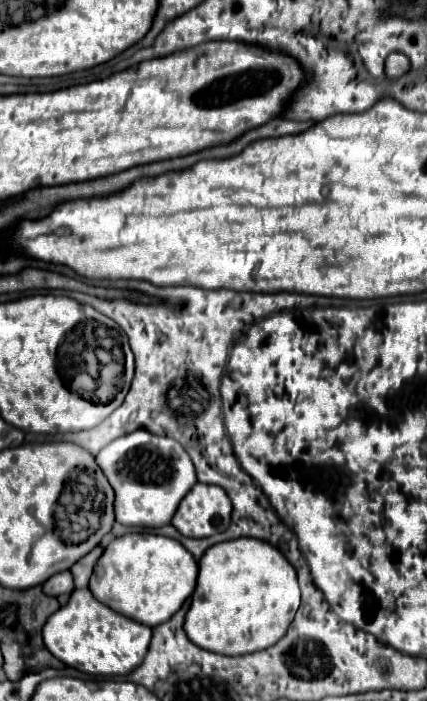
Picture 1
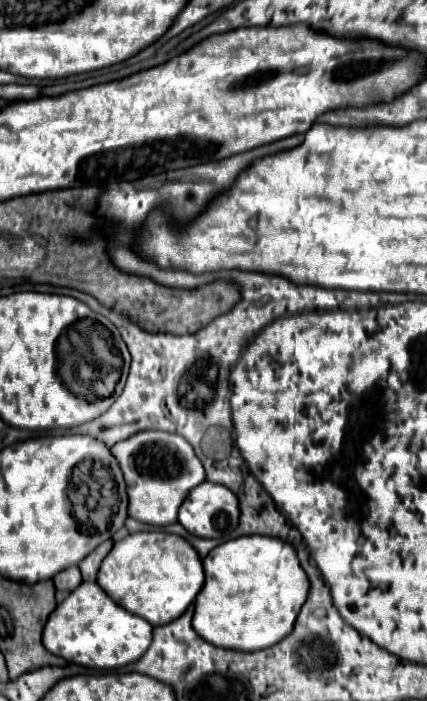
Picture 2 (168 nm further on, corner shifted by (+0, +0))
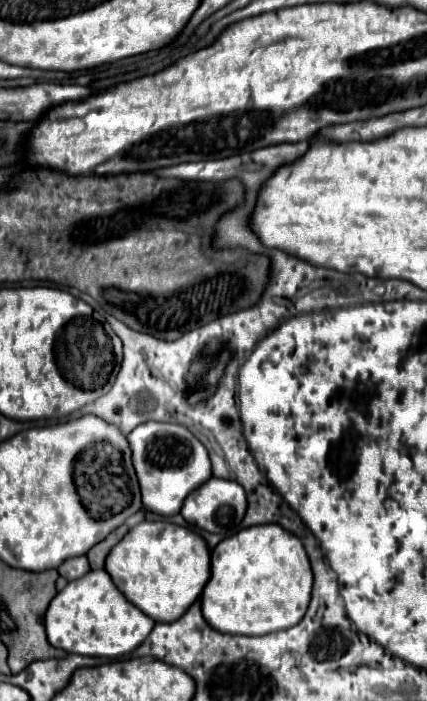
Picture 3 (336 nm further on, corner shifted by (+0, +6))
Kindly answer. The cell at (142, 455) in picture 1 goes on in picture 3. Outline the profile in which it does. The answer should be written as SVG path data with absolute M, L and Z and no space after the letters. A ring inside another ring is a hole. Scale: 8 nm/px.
M149 421L133 429L127 439L131 441L133 465L139 477L143 507L159 515L177 515L185 497L213 477L211 461L205 445L179 423Z

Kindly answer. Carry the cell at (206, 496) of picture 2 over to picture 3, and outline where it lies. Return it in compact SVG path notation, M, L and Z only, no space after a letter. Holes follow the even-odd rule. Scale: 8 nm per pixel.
M211 477L199 489L189 493L189 497L185 499L185 503L181 507L181 515L189 525L199 527L209 533L223 533L223 535L229 533L231 527L241 525L245 511L247 511L247 497L245 497L243 487L237 485L235 481L217 479L217 477Z

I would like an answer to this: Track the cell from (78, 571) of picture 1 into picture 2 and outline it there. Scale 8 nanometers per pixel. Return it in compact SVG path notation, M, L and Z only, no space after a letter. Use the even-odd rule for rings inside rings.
M111 541L101 543L95 551L91 551L91 555L87 555L87 559L83 559L83 561L79 563L83 581L95 581L97 571L99 571L99 567L101 567L101 561L107 557L107 553L111 551L111 547L113 547Z

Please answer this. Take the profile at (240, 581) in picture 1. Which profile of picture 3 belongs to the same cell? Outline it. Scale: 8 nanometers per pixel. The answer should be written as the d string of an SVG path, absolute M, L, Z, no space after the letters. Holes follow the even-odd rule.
M253 525L211 551L211 579L201 595L205 621L231 635L267 635L297 625L311 601L313 573L303 543L281 525Z

